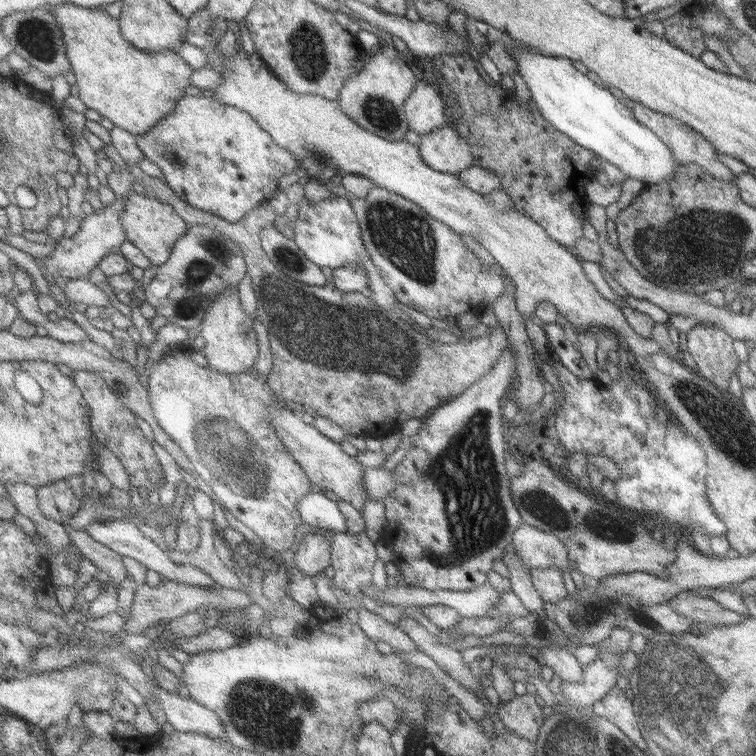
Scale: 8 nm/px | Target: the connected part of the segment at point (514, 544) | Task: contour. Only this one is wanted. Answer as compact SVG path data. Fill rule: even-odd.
M521 524L512 534L511 549L517 560L529 569L570 568L563 542L537 527Z

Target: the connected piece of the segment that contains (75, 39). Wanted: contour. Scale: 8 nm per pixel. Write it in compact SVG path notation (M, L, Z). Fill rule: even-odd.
M59 4L51 6L51 13L57 17L65 43L71 70L76 76L78 98L91 110L95 110L101 117L108 118L115 126L139 136L149 132L157 126L165 116L173 114L185 90L191 86L193 67L178 53L178 50L167 52L145 52L133 46L124 37L120 20L111 17L103 8L81 8L73 4Z

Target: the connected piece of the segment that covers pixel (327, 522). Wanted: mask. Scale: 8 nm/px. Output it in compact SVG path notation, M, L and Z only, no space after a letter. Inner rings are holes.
M312 490L299 501L297 510L309 529L319 528L335 534L349 530L347 516L341 512L338 501L327 498L324 491Z

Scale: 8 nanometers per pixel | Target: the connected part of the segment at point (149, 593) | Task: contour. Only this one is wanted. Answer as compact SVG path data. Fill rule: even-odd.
M163 580L156 587L148 586L146 583L138 585L134 592L131 615L125 620L122 627L125 634L142 634L155 622L172 621L185 614L195 612L199 609L216 611L220 614L228 614L237 609L244 609L253 603L251 596L244 594L217 594L217 588L201 588L191 584L181 584L173 580Z

